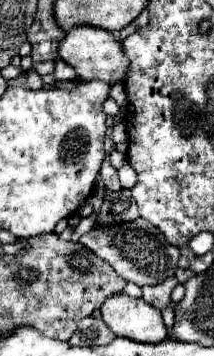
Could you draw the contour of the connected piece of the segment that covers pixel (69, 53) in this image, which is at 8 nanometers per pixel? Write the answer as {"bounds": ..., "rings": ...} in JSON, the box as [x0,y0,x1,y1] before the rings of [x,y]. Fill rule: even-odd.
{"bounds":[60,27,128,83],"rings":[[[74,27],[64,41],[60,43],[60,57],[68,61],[80,79],[84,81],[104,81],[104,83],[122,83],[128,73],[128,57],[122,51],[122,43],[116,43],[112,33],[96,27]]]}

